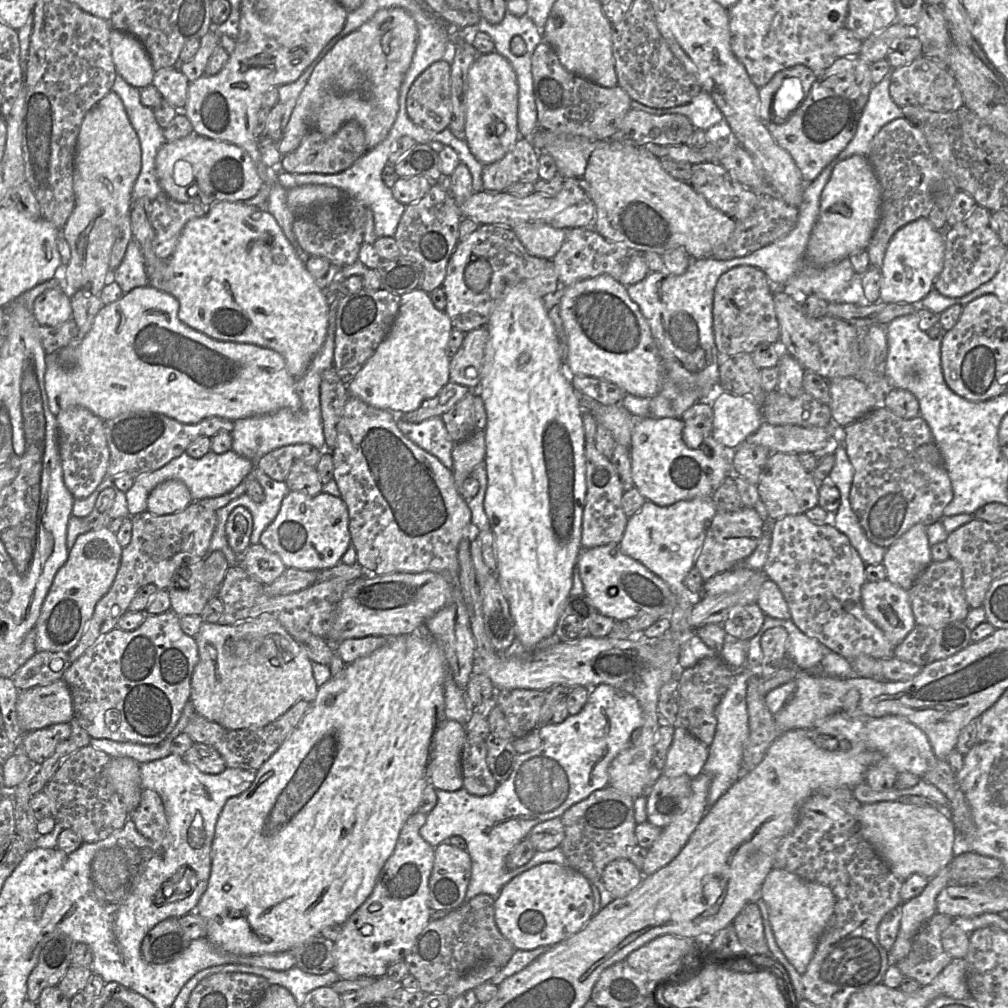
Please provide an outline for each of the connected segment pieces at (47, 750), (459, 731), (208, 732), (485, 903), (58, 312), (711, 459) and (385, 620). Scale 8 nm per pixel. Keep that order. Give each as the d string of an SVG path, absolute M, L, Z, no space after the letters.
M69 723L53 724L24 733L22 745L34 763L42 764L55 752L57 745L68 739L70 735L71 726Z
M445 720L434 734L428 762L428 782L437 790L456 791L463 787L461 753L466 738L463 724Z
M299 701L277 720L262 728L239 730L226 729L195 713L184 732L194 743L205 744L216 749L224 759L226 767L257 771L278 750L310 709L311 702Z
M479 894L442 919L431 920L415 939L410 952L403 959L409 974L414 976L425 994L443 994L457 979L480 964L504 967L515 953L515 946L501 933L495 921L495 897Z
M112 90L106 94L84 117L80 131L77 138L76 144L76 152L74 158L74 173L73 173L73 190L75 194L75 207L70 214L65 226L61 229L63 237L66 239L70 246L71 250L71 258L67 265L65 281L67 283L67 289L64 292L60 287L56 287L53 289L48 289L40 294L33 302L32 305L32 313L40 326L58 326L70 319L72 319L72 307L70 297L80 289L88 289L93 295L99 295L102 289L105 286L105 278L108 270L110 269L109 262L113 244L115 243L117 236L119 234L123 218L126 215L130 215L132 209L132 190L135 184L135 181L141 170L141 147L138 136L133 129L127 113L125 111L125 107L121 98Z
M678 418L635 419L629 446L633 484L647 501L660 507L711 496L727 476L733 475L735 449L719 444L710 433L701 435L699 448L689 448L683 439L684 427L684 422Z
M431 571L387 575L366 574L356 580L345 589L335 613L335 620L327 635L327 642L335 651L329 664L332 677L341 673L347 665L337 652L337 646L344 640L411 633L447 606L452 597L453 588L450 582L443 575Z

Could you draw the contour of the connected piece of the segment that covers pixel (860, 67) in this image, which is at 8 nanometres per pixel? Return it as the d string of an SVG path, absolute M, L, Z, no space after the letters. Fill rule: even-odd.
M859 57L837 58L784 123L765 124L776 144L792 157L805 184L814 181L853 138L873 86L870 65Z

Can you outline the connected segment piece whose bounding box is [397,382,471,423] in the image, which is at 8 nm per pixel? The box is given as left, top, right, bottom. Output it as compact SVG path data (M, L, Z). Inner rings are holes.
M448 382L435 397L425 400L419 408L409 413L397 414L397 417L408 422L419 423L434 416L441 416L470 391L463 385Z

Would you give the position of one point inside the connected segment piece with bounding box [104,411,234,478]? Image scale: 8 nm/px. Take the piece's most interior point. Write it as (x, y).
(140, 442)

